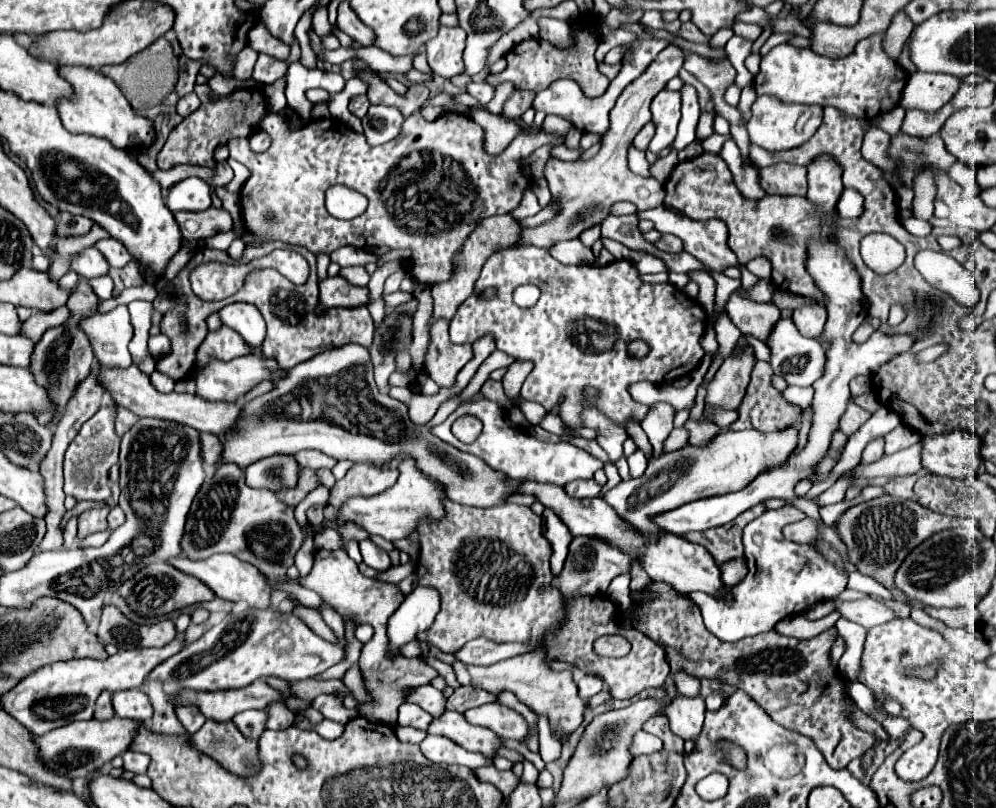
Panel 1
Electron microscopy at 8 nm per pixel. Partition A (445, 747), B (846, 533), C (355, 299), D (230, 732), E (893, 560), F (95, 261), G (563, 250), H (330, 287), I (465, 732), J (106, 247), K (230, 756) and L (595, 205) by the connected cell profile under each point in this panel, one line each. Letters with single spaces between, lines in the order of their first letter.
A
B E
C H
D K
F
G
I
J
L

